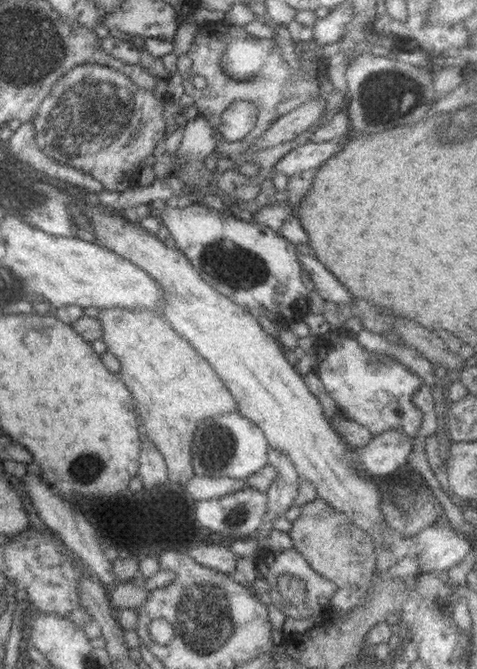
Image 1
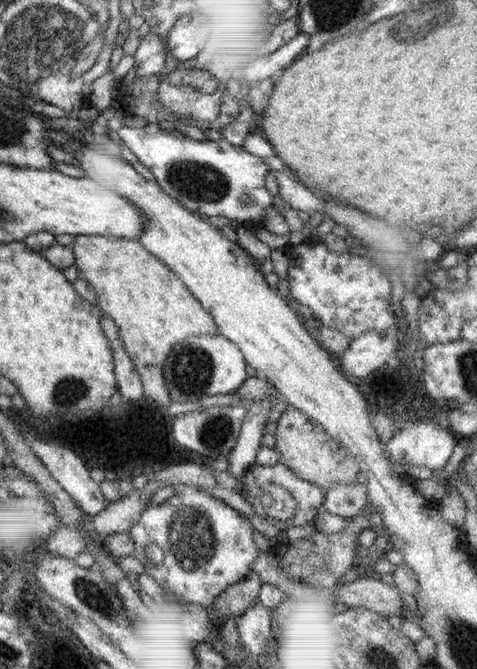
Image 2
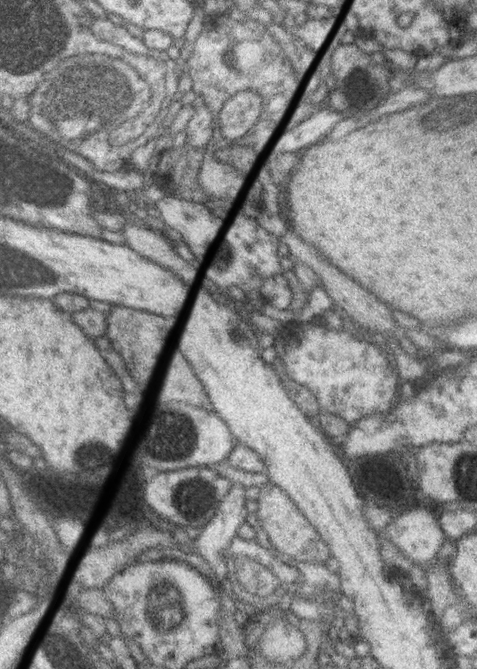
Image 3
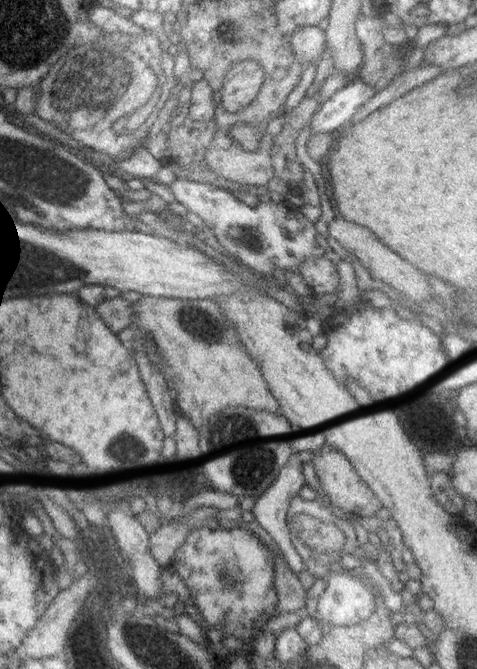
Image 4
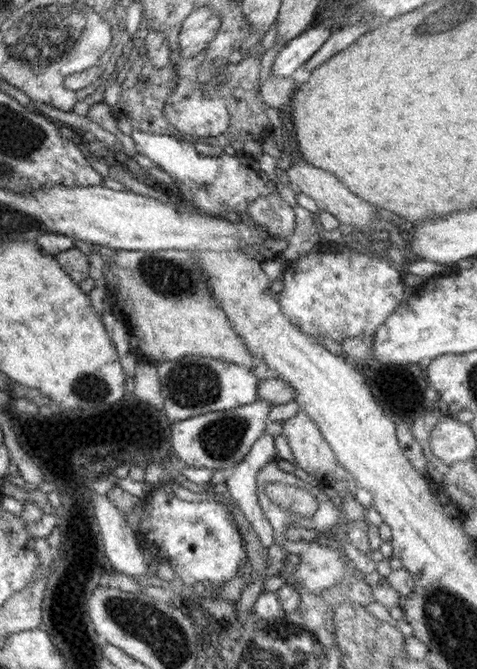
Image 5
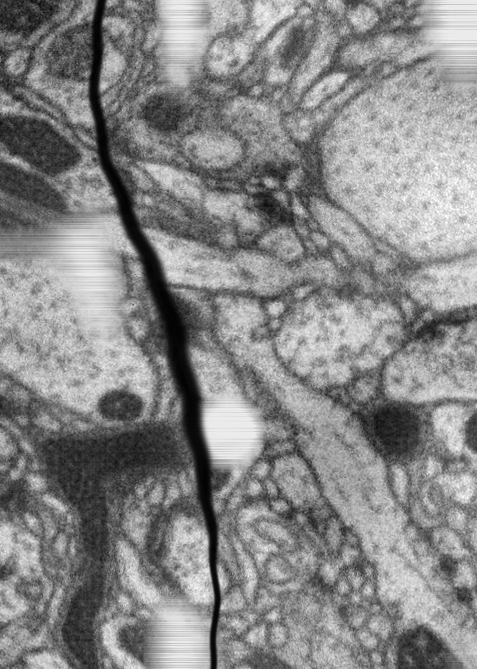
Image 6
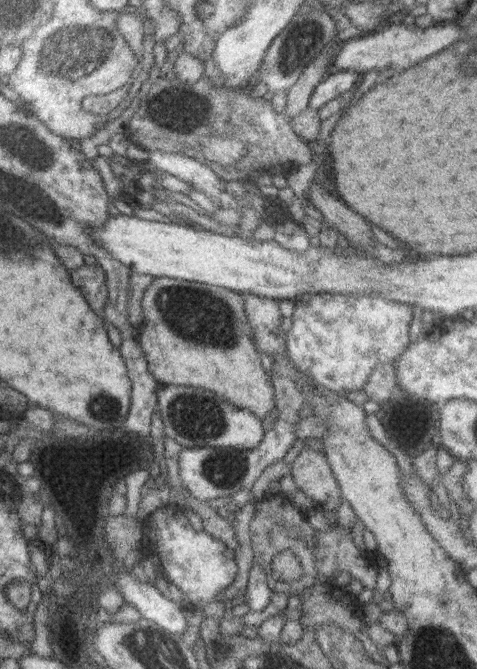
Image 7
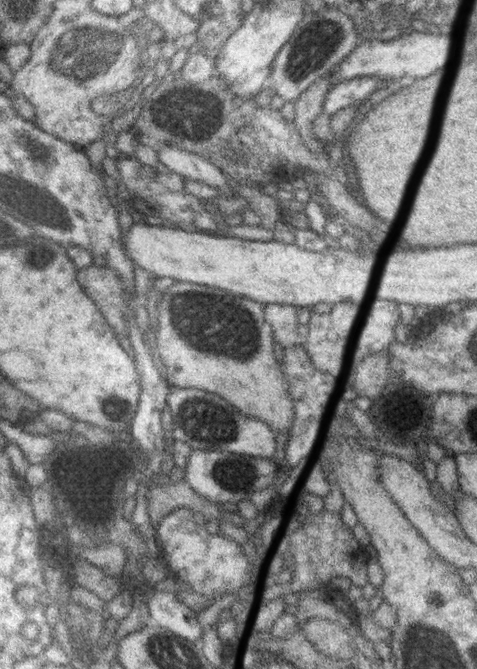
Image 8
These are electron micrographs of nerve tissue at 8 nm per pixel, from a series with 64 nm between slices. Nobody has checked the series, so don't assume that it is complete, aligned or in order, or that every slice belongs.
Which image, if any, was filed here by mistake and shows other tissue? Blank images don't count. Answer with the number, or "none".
none

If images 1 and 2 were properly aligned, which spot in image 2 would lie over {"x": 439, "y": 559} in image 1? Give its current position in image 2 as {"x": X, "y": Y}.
{"x": 422, "y": 461}

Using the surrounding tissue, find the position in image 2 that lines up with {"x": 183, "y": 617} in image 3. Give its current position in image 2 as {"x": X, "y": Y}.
{"x": 211, "y": 548}

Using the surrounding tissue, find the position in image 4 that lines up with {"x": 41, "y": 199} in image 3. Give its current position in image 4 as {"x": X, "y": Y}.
{"x": 57, "y": 194}

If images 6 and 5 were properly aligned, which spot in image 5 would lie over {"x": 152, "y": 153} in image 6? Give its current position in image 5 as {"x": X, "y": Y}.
{"x": 144, "y": 123}

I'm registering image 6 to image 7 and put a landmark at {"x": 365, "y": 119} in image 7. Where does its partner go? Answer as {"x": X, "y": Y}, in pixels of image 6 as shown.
{"x": 358, "y": 120}

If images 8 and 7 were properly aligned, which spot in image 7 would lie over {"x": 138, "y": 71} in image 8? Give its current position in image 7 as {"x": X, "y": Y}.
{"x": 129, "y": 68}

